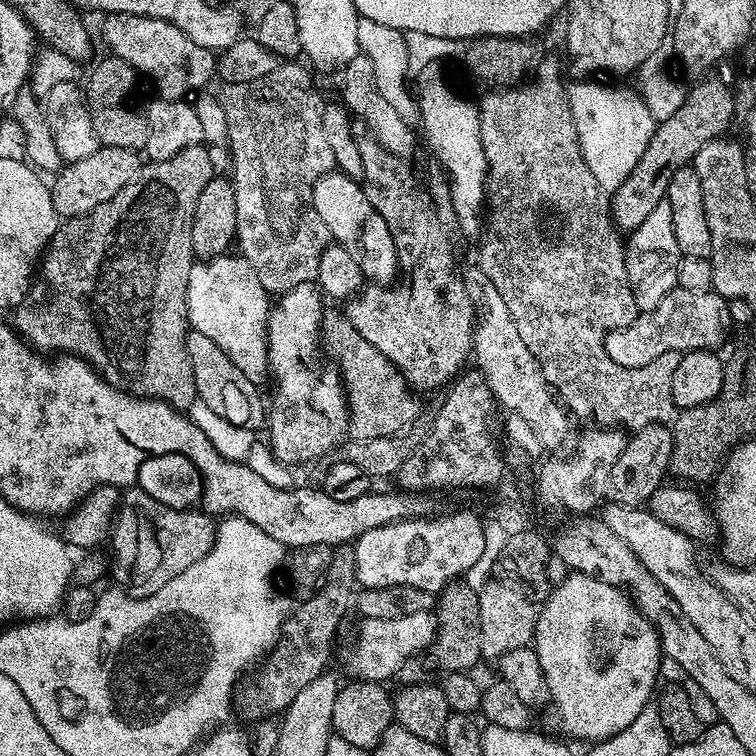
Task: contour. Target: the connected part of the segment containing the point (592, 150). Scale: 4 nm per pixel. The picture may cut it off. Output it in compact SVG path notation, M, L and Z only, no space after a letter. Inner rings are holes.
M594 78L580 80L572 85L569 83L566 88L575 129L578 130L579 146L591 174L604 192L611 194L637 165L658 122L633 87L616 88L596 82Z

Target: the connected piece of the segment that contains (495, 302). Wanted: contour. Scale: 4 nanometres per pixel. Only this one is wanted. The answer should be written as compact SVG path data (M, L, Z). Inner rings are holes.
M478 266L463 269L462 279L476 311L476 329L472 335L475 367L487 378L497 405L501 409L509 408L507 411L511 415L523 418L530 430L534 430L534 438L541 449L558 447L568 436L569 413L548 387L542 366L538 366L534 354L530 354L526 342L522 342L514 318L510 318L510 310L506 310L506 302L502 302L498 290L494 290L494 282L490 282Z

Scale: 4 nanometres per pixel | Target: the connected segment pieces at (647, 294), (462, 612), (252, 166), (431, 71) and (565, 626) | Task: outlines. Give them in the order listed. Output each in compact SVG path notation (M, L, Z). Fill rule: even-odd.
M663 200L654 206L653 212L632 232L627 233L624 244L624 261L626 274L630 282L630 290L634 294L634 302L640 312L649 312L670 294L678 285L678 266L681 250L678 238L674 238L674 218L670 215L670 202Z
M453 582L446 585L435 597L436 636L432 640L431 646L427 648L425 656L414 656L411 660L402 662L398 673L401 685L423 684L429 678L435 677L432 675L435 674L436 668L440 674L471 673L472 667L478 662L481 663L482 638L480 637L480 615L478 614L480 597L477 589L474 590L470 585L460 583L464 582Z
M282 62L278 70L273 70L263 78L253 78L251 82L225 83L224 93L220 96L224 128L232 143L230 179L234 198L238 202L238 252L254 268L260 283L269 294L279 294L299 284L315 281L319 258L330 244L326 222L318 218L318 210L314 210L312 205L312 187L319 176L336 168L336 159L322 130L325 101L320 100L312 85L313 73L303 63L296 63L300 62Z
M439 63L426 66L414 80L414 95L416 103L420 105L419 127L424 127L424 136L428 139L428 148L436 155L438 163L444 167L448 175L448 196L452 199L452 212L456 215L456 224L468 236L479 237L482 232L482 209L484 203L484 181L488 177L486 156L482 150L480 137L480 110L475 103L472 104L462 97L456 96L454 89L448 85L444 72Z
M573 571L556 585L547 600L539 605L534 647L542 666L550 704L552 700L556 716L560 719L560 728L568 736L577 736L587 742L610 739L614 734L626 730L626 726L630 726L630 722L634 722L634 718L638 718L638 714L649 707L657 691L656 675L660 672L662 661L657 627L639 611L623 587L607 584L596 576Z

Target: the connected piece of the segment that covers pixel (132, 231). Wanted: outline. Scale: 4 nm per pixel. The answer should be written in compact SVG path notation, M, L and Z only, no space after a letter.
M195 144L174 154L174 158L145 163L138 175L129 184L122 186L122 190L118 190L118 194L114 194L110 202L102 202L102 206L90 210L84 216L67 217L49 241L42 257L42 263L38 268L38 275L31 282L31 288L22 298L21 304L14 309L16 331L41 354L79 356L80 359L90 364L110 386L121 388L124 392L130 392L134 396L147 396L150 400L165 400L171 408L186 410L197 398L192 363L188 357L190 327L187 316L187 279L190 278L190 270L194 263L192 219L194 218L194 206L198 206L198 194L202 194L206 182L210 182L213 175L212 160L208 157L207 150L204 146Z

